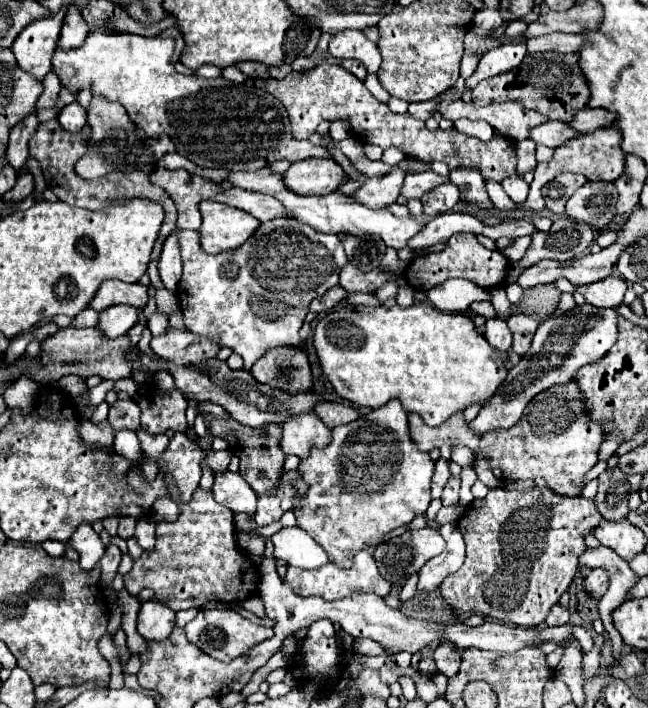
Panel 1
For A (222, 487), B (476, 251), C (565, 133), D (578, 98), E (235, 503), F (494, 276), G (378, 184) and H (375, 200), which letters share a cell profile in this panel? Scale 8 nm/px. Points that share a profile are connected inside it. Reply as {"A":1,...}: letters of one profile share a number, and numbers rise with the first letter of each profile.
{"A":1,"B":2,"C":3,"D":4,"E":1,"F":2,"G":5,"H":5}

